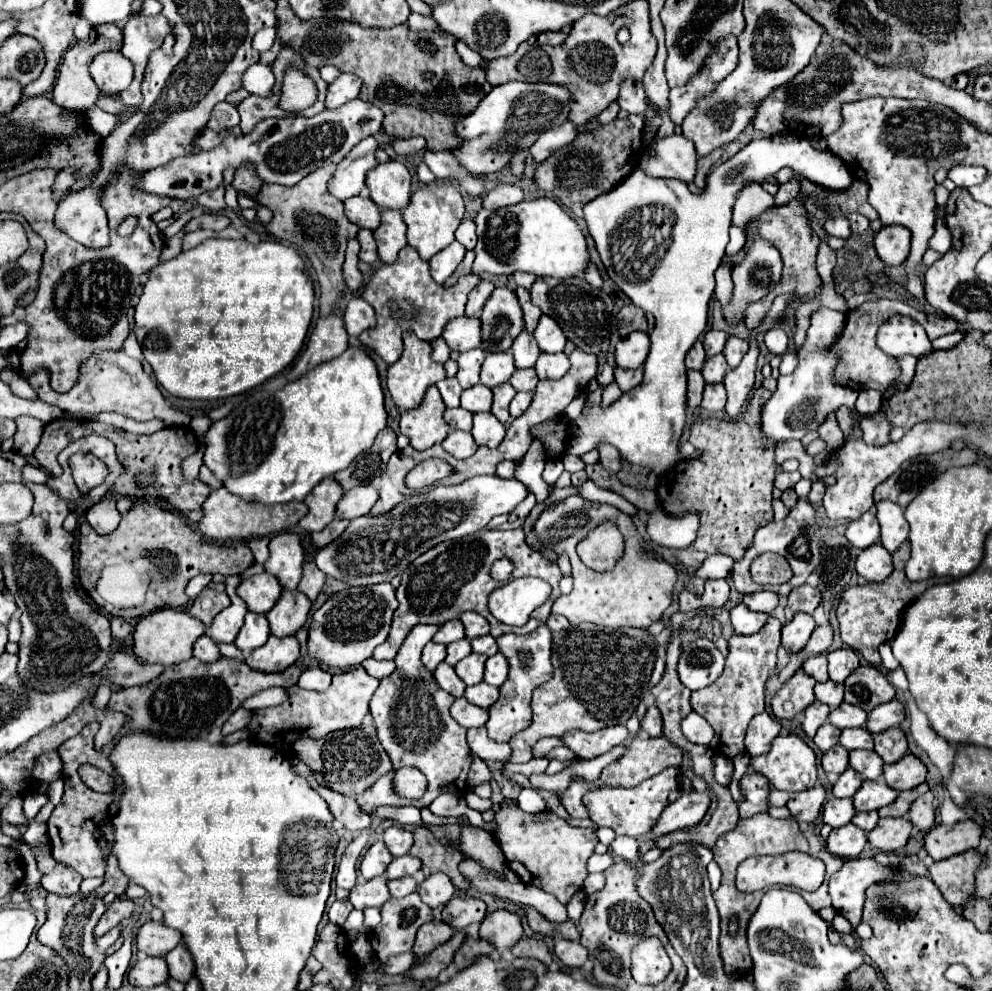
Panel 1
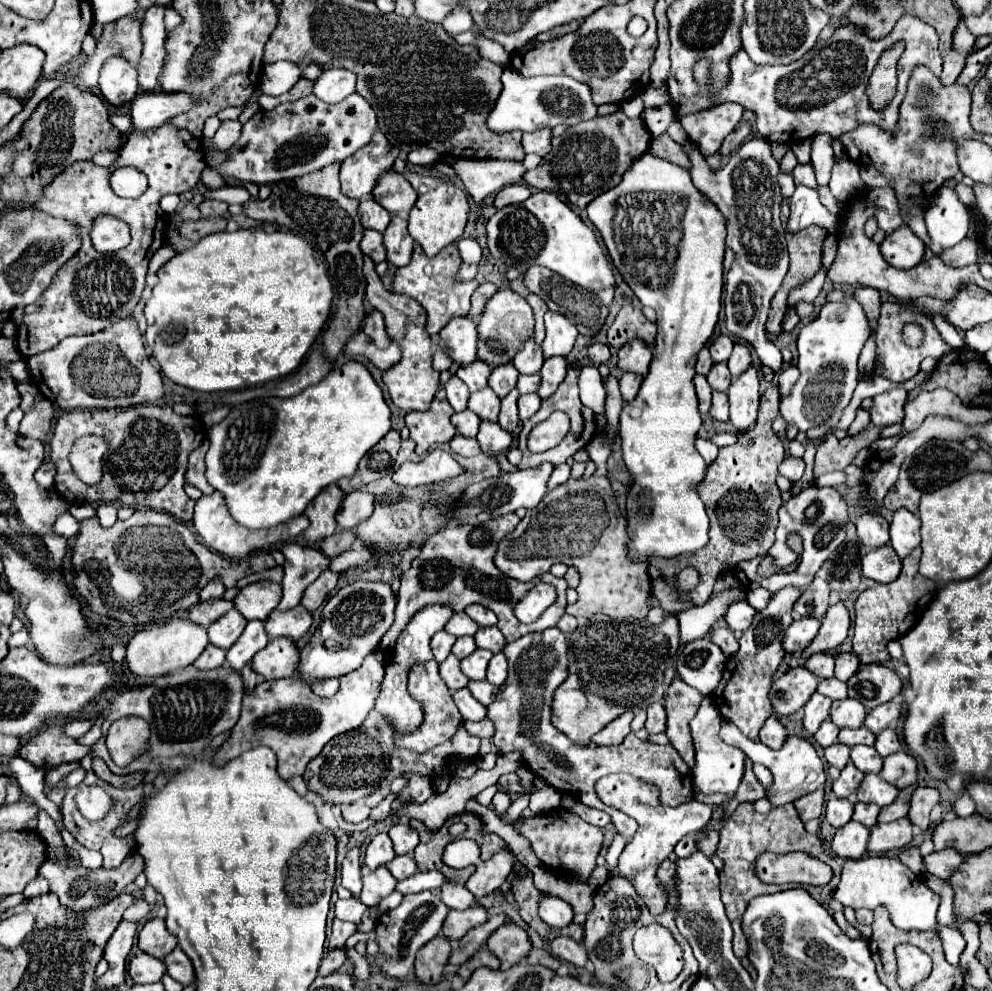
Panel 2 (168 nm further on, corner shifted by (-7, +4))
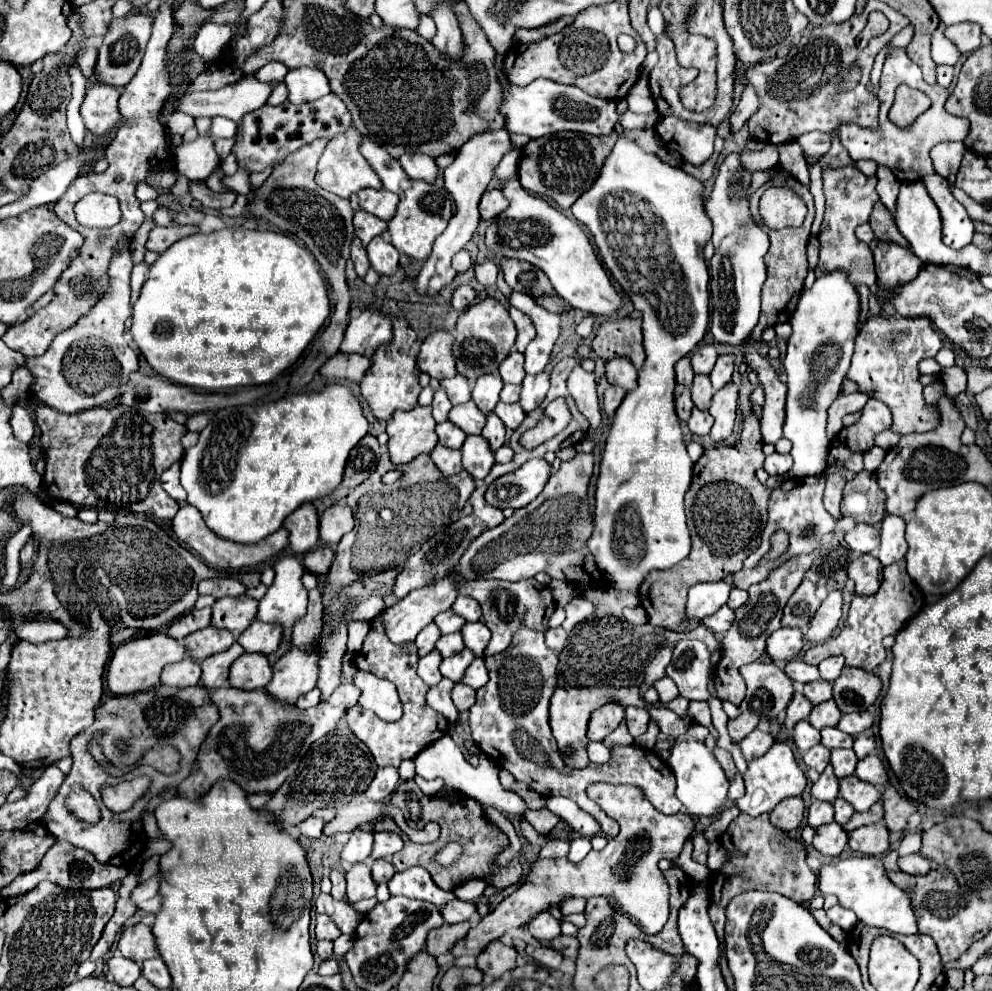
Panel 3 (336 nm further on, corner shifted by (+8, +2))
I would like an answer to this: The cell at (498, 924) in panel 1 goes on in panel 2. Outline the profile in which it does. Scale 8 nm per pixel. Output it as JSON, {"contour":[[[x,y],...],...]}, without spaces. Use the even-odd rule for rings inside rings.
{"contour":[[[507,923],[507,925],[501,925],[495,933],[491,933],[491,937],[487,939],[487,947],[499,959],[505,959],[511,965],[515,965],[517,961],[527,957],[531,949],[531,941],[523,927],[515,923]]]}

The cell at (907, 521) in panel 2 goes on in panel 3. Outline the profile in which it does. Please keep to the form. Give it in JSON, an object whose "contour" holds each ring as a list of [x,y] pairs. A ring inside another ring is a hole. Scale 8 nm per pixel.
{"contour":[[[886,515],[882,521],[882,543],[878,549],[878,559],[882,565],[890,565],[900,561],[906,551],[908,551],[908,543],[904,539],[904,519],[896,517],[896,515]]]}

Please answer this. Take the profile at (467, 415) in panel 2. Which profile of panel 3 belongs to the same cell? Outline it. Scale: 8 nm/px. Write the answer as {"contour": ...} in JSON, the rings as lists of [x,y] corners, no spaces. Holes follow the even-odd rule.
{"contour":[[[450,421],[438,423],[436,425],[436,435],[438,435],[438,443],[448,447],[448,449],[460,449],[464,439],[466,439],[466,433],[460,431],[458,427],[454,427]]]}

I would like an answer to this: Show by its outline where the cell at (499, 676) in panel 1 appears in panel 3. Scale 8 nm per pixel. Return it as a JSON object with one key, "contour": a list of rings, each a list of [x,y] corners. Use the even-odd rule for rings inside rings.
{"contour":[[[476,657],[476,659],[470,663],[468,671],[464,673],[462,683],[468,685],[468,687],[472,687],[472,689],[480,689],[480,687],[484,687],[484,685],[488,683],[488,671],[486,671],[486,667],[484,667],[484,659],[482,659],[482,657]]]}

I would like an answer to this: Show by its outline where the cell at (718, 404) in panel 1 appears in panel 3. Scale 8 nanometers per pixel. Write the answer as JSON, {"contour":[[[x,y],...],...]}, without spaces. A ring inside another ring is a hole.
{"contour":[[[694,407],[694,409],[692,409],[692,417],[688,419],[688,429],[690,429],[694,435],[704,437],[704,435],[710,433],[712,423],[714,423],[714,419],[712,419],[712,415],[710,415],[708,411],[700,411],[700,409]]]}

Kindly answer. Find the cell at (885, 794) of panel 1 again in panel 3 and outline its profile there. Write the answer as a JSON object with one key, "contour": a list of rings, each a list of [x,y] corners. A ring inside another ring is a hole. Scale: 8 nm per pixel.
{"contour":[[[856,775],[840,779],[840,797],[846,799],[856,811],[868,811],[876,801],[880,801],[878,789],[860,781]]]}

